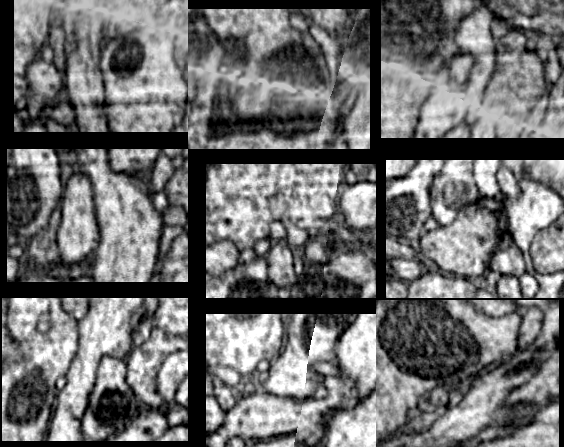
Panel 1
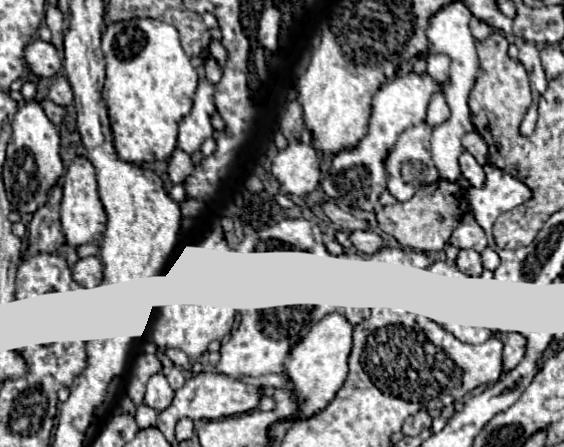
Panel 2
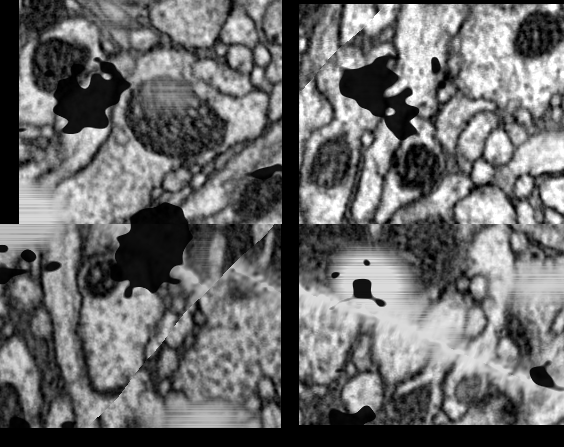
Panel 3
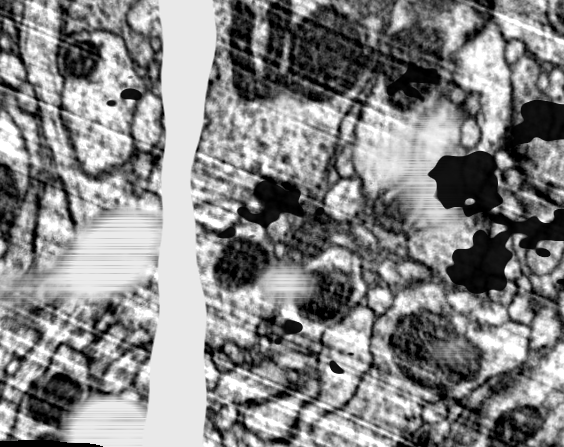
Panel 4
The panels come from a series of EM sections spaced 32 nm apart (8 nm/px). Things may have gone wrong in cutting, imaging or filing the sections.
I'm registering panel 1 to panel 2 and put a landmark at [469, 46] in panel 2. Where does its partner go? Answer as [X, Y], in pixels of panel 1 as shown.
[489, 46]

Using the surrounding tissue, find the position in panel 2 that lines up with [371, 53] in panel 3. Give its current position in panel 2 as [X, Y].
[76, 265]

